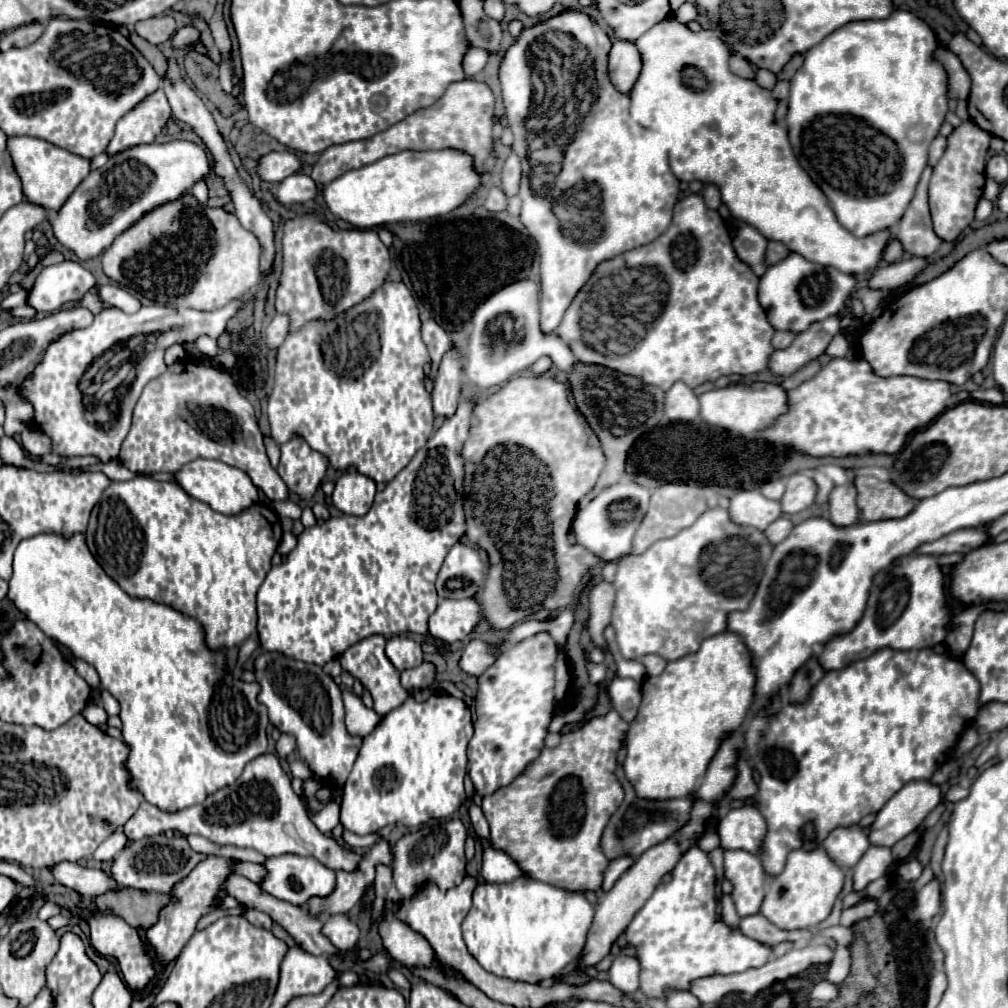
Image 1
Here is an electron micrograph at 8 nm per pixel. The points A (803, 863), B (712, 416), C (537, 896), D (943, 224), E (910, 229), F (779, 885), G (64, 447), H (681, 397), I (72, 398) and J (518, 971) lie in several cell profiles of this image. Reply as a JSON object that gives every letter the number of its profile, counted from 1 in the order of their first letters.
{"A":1,"B":2,"C":3,"D":4,"E":5,"F":1,"G":6,"H":7,"I":6,"J":3}

